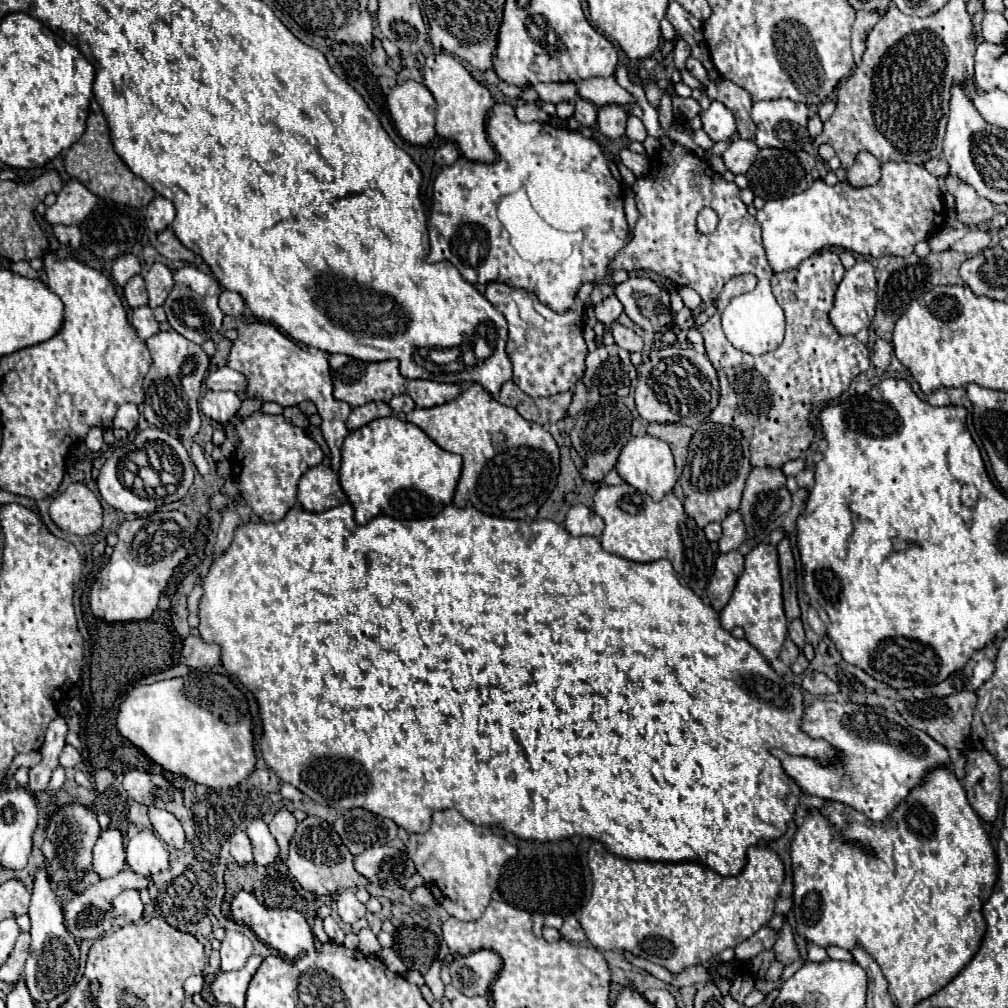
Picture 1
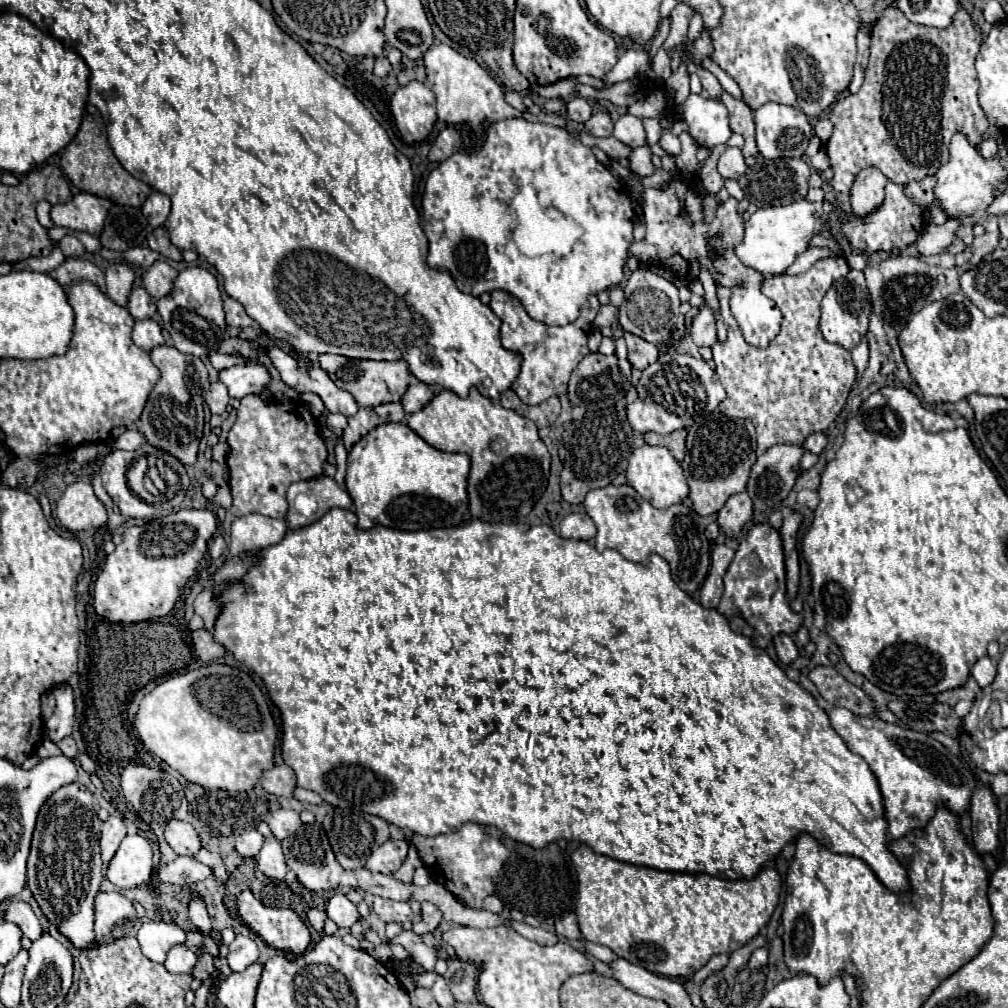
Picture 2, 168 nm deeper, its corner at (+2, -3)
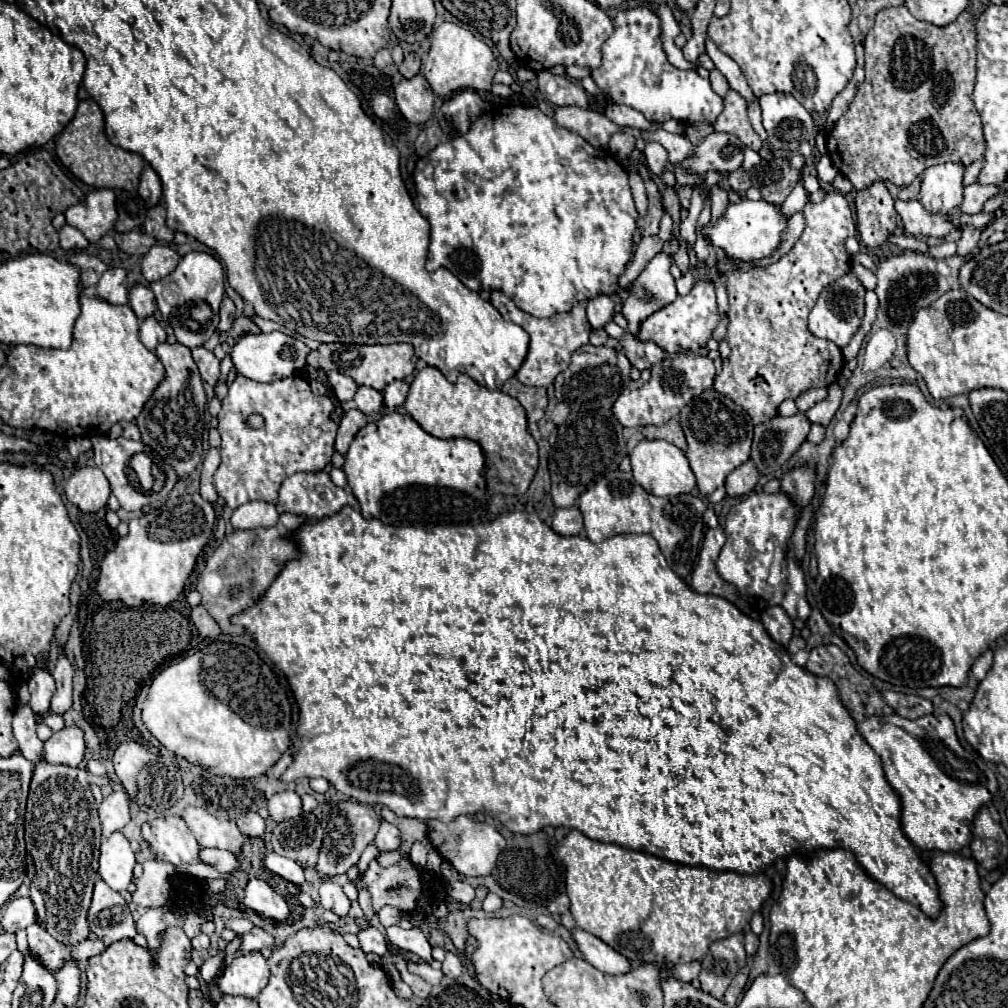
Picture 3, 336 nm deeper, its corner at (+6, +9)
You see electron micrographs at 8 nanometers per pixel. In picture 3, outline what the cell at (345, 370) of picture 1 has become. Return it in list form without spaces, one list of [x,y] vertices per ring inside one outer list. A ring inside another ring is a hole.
[[[322,344],[318,350],[312,350],[308,356],[308,364],[320,370],[336,370],[350,376],[358,386],[370,386],[374,390],[382,390],[392,380],[408,378],[416,364],[418,356],[414,354],[412,344],[388,344],[388,346],[360,346],[360,344]]]

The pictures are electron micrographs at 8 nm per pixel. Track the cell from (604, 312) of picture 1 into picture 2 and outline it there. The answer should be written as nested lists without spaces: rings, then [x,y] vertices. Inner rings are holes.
[[[606,304],[606,306],[600,306],[600,310],[598,310],[596,318],[594,318],[594,324],[598,328],[602,328],[602,326],[612,326],[614,320],[616,320],[616,306]]]

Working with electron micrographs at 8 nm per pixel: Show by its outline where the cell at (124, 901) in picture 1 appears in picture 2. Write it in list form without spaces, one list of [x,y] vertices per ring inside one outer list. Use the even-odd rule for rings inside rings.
[[[98,892],[94,902],[96,940],[116,940],[130,934],[136,926],[136,906],[120,892]]]

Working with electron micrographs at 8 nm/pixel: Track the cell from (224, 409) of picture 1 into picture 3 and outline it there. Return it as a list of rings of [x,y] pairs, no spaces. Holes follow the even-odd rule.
[[[204,346],[192,348],[192,358],[200,370],[202,380],[206,380],[210,386],[214,386],[214,382],[220,376],[220,360],[210,350],[206,350]]]

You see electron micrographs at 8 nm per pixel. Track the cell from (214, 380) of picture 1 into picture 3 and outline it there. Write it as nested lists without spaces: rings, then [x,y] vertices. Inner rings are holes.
[[[270,332],[270,334],[246,334],[242,340],[234,344],[232,350],[232,362],[238,370],[238,374],[256,380],[256,382],[274,382],[282,380],[286,376],[292,376],[294,372],[302,370],[306,366],[306,356],[310,354],[310,348],[284,332]]]

